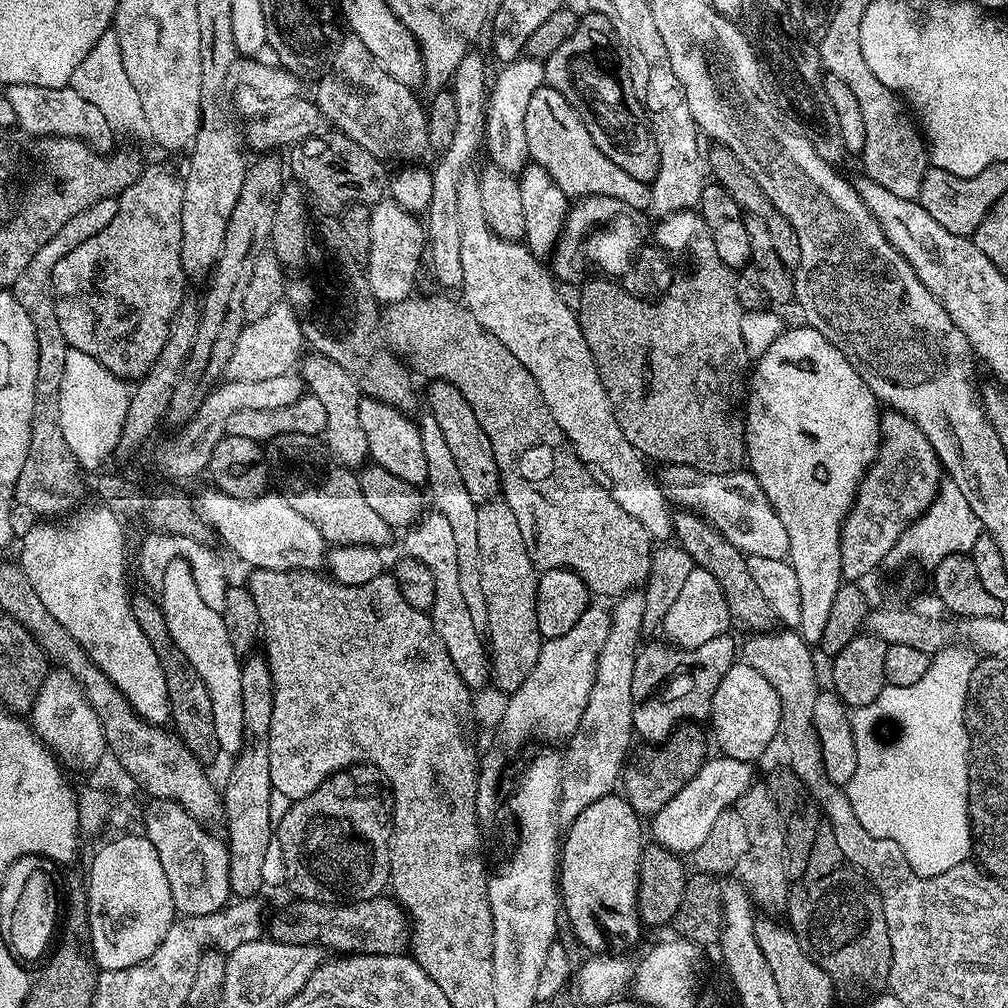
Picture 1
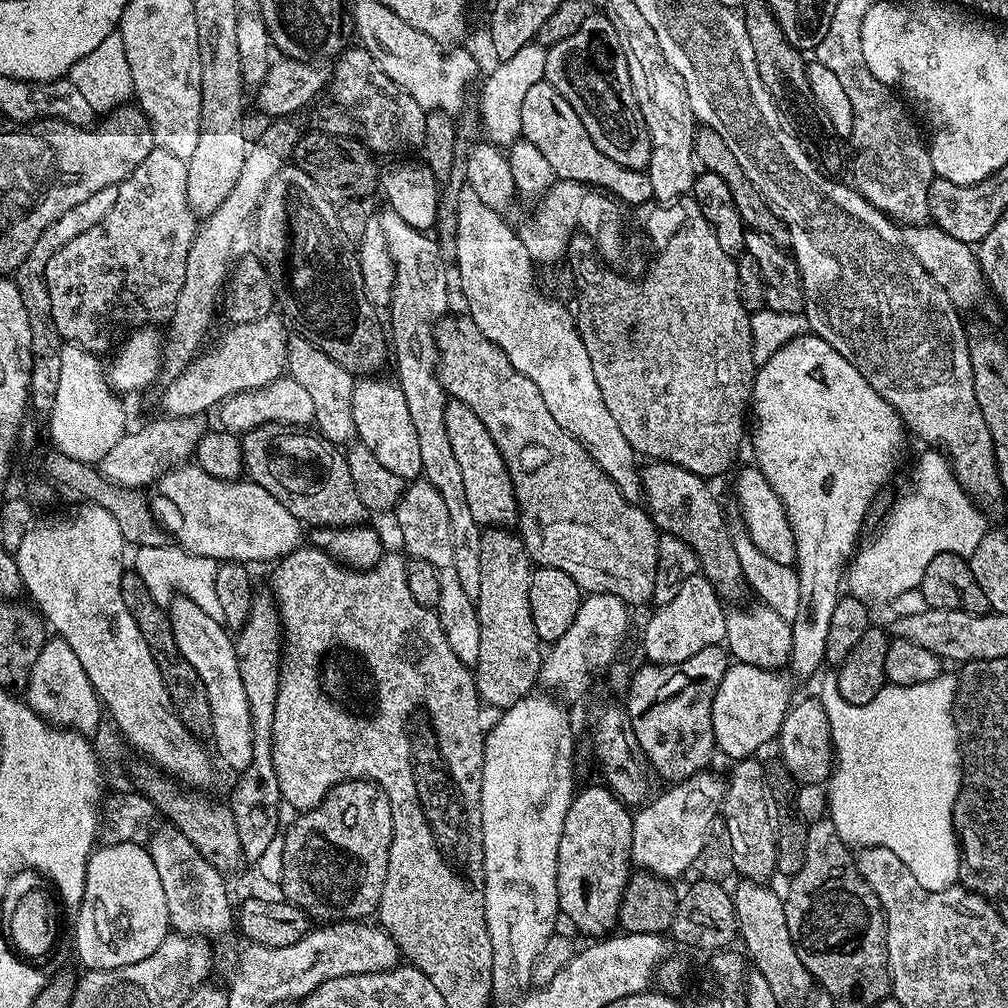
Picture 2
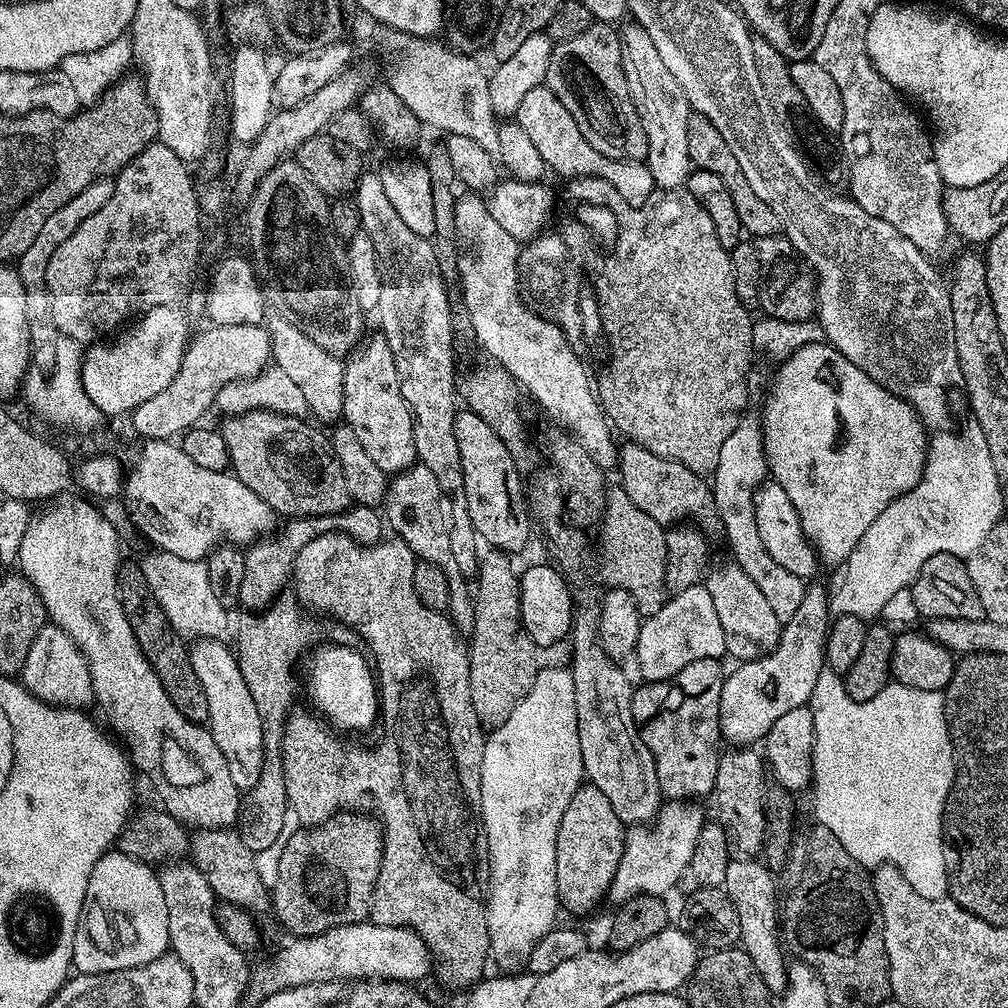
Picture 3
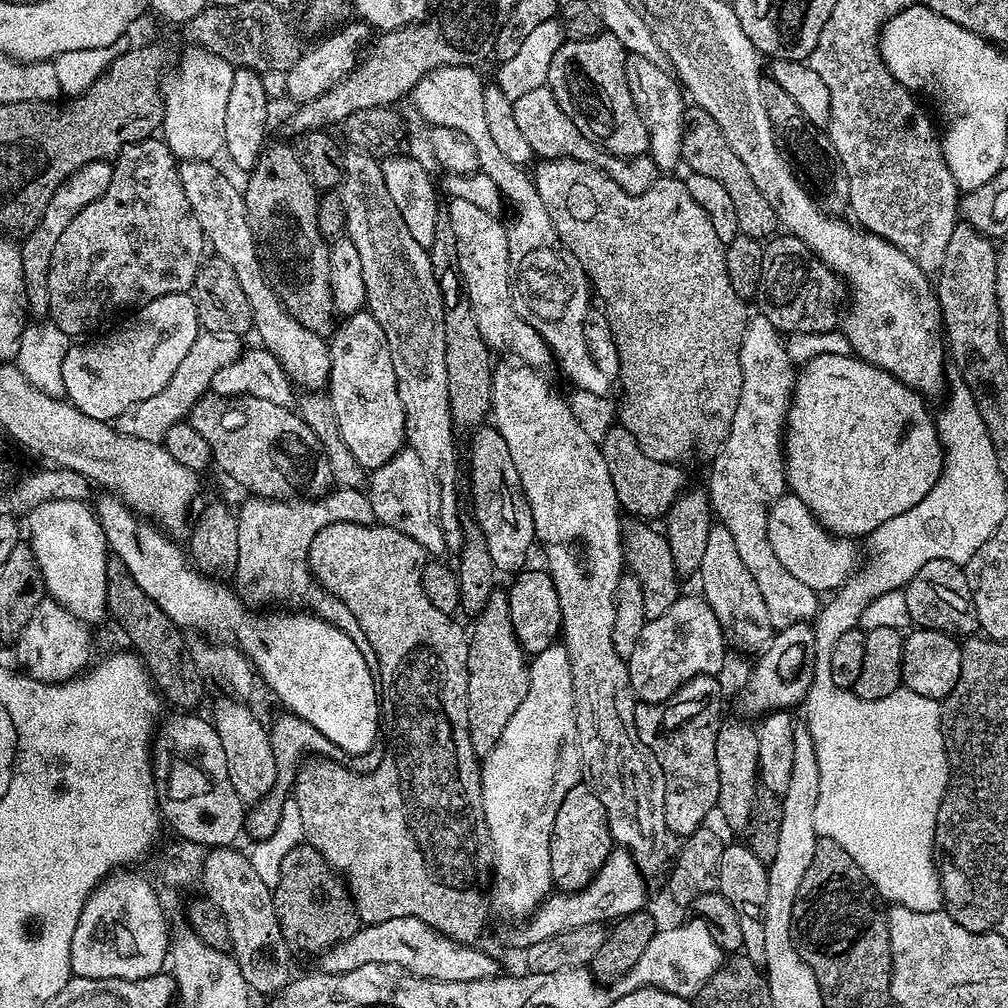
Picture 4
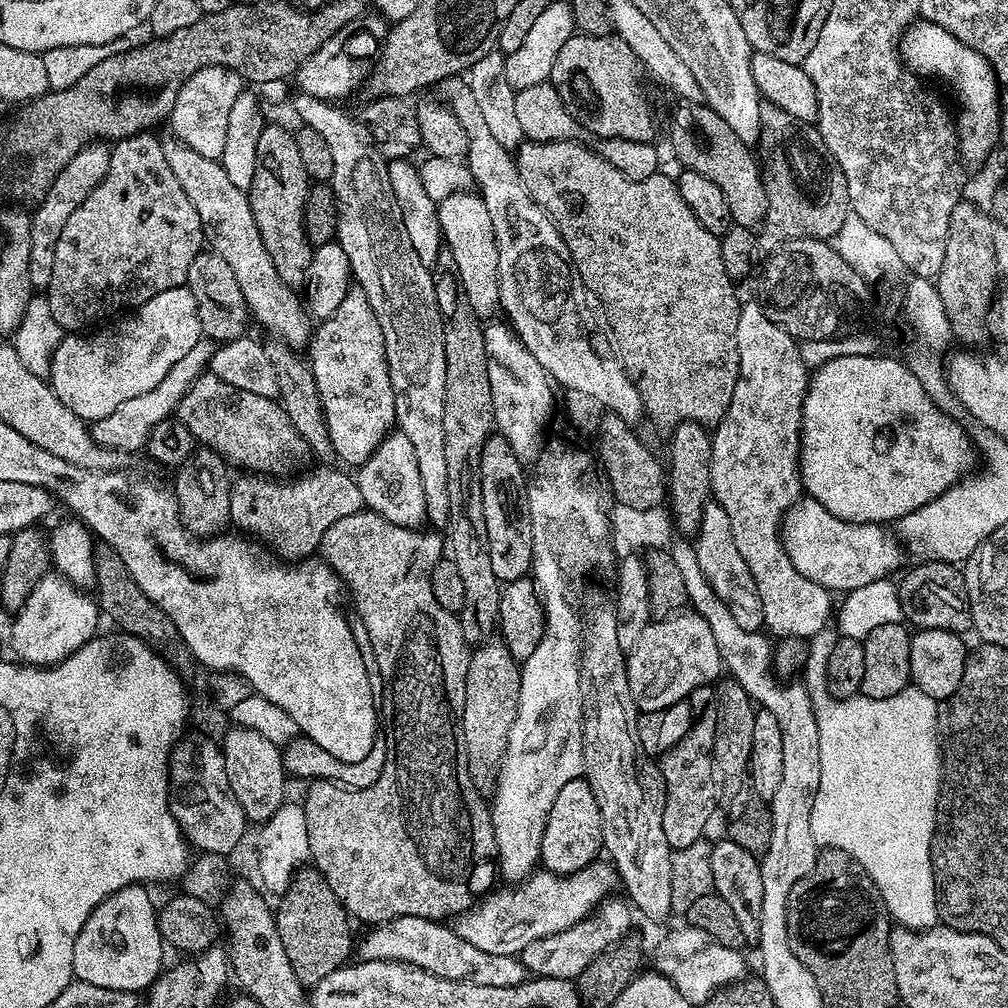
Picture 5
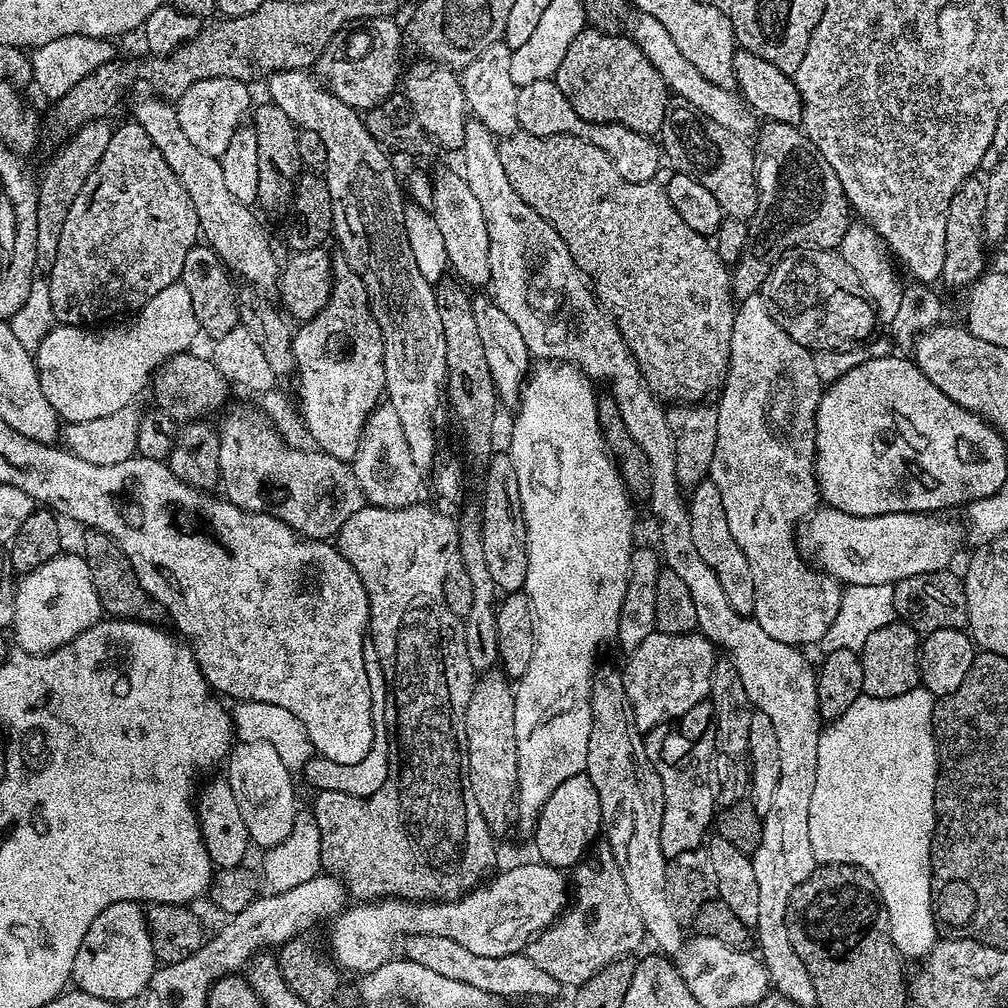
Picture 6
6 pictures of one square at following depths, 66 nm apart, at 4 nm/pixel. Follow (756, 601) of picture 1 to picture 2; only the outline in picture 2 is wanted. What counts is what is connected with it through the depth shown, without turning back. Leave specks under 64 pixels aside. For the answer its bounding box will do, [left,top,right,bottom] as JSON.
[640,460,746,602]

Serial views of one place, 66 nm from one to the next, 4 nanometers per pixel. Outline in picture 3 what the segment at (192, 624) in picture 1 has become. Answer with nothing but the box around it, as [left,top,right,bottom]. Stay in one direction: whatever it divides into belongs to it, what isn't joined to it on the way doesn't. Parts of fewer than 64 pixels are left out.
[190,638,262,790]

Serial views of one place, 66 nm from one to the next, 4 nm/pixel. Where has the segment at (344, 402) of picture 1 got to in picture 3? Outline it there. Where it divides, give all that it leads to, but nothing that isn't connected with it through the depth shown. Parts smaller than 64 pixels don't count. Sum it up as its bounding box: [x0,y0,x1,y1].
[266,318,344,425]

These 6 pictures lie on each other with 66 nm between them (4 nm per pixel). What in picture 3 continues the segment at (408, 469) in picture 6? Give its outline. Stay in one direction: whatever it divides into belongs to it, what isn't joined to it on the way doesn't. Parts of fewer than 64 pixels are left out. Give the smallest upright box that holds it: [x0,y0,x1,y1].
[382,462,474,633]

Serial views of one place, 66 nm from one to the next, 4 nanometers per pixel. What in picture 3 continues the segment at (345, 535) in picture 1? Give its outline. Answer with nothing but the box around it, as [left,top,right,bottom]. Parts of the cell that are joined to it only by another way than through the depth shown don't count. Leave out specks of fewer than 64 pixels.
[222,412,350,518]

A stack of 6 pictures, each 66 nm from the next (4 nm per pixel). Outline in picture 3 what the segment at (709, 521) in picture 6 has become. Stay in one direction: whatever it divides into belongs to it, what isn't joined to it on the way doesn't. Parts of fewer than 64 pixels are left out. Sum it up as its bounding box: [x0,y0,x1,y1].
[702,562,782,662]

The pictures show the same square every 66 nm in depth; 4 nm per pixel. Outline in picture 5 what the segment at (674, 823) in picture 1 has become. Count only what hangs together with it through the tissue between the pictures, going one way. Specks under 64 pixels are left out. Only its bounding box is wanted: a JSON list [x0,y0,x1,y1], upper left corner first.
[454,858,620,956]

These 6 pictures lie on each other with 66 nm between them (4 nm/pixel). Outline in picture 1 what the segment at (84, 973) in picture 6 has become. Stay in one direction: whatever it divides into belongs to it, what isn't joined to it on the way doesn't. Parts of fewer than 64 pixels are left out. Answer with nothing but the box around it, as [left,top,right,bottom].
[86,834,178,972]

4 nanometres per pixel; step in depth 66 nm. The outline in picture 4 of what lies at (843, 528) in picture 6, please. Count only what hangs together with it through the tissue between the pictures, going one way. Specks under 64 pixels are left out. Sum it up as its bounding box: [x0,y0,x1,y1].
[768,494,862,594]

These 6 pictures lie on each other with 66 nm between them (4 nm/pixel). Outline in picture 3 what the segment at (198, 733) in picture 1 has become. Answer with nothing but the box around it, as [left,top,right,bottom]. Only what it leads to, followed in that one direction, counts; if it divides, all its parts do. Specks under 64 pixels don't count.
[117,563,208,725]

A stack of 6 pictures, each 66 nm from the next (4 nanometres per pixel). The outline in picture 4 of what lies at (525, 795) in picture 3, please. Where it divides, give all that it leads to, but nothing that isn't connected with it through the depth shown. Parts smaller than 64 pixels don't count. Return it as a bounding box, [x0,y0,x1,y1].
[480,643,582,922]

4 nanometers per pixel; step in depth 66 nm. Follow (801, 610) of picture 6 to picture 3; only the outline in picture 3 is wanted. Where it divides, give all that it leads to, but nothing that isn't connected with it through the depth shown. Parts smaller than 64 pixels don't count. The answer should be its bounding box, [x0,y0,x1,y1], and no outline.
[710,415,806,622]

